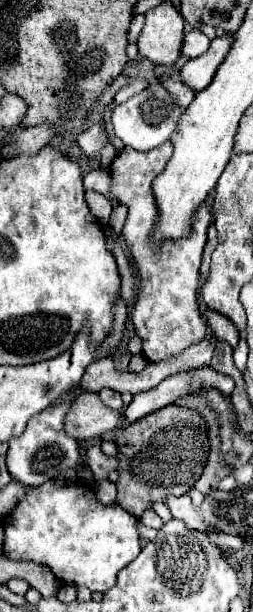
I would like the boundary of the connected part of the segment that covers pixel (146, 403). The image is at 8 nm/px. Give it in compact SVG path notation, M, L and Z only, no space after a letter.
M211 366L171 376L169 380L163 380L157 388L133 396L133 402L125 410L125 420L137 422L139 418L177 402L179 398L201 392L205 388L207 390L213 388L213 390L221 392L223 396L231 396L235 382L229 376L215 372Z

